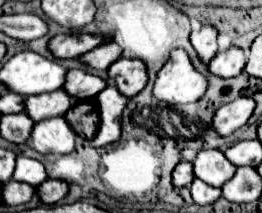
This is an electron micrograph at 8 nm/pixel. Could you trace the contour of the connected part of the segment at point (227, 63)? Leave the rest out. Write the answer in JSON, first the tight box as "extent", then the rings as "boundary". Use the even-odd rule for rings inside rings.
{"extent":[209,46,245,78],"boundary":[[[231,46],[225,52],[215,54],[215,58],[209,62],[209,70],[221,78],[233,78],[241,74],[243,68],[245,68],[245,52],[237,46]]]}

